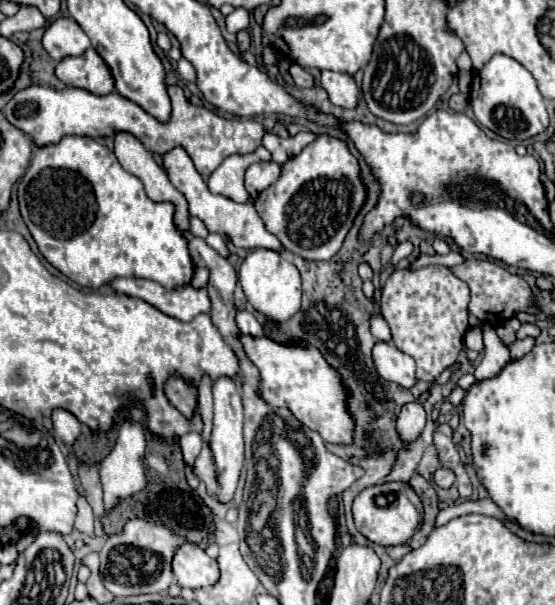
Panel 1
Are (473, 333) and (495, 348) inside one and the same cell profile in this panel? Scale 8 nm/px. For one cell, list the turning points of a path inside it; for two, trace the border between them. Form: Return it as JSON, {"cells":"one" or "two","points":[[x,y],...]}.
{"cells":"two","points":[[479,355],[484,351],[483,331]]}

